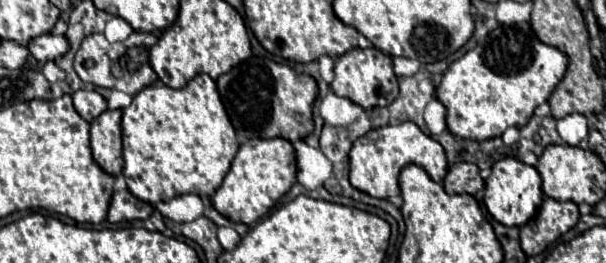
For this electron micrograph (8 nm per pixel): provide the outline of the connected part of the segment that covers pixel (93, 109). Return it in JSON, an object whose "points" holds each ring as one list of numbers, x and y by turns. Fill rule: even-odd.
{"points":[[79,89,79,91,75,91,73,93,73,103,75,103,77,113,85,121,97,119,107,109,107,101,95,89]]}

